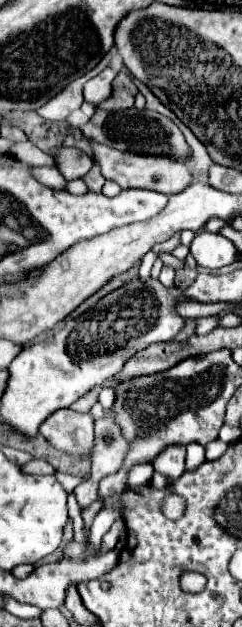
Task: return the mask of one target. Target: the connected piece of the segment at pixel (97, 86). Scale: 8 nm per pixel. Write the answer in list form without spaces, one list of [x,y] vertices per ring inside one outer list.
[[[107,67],[103,73],[93,77],[91,81],[87,81],[85,83],[85,91],[83,91],[85,101],[89,101],[93,105],[99,105],[101,101],[109,99],[109,95],[111,95],[111,81],[115,79],[115,75],[117,73]]]

